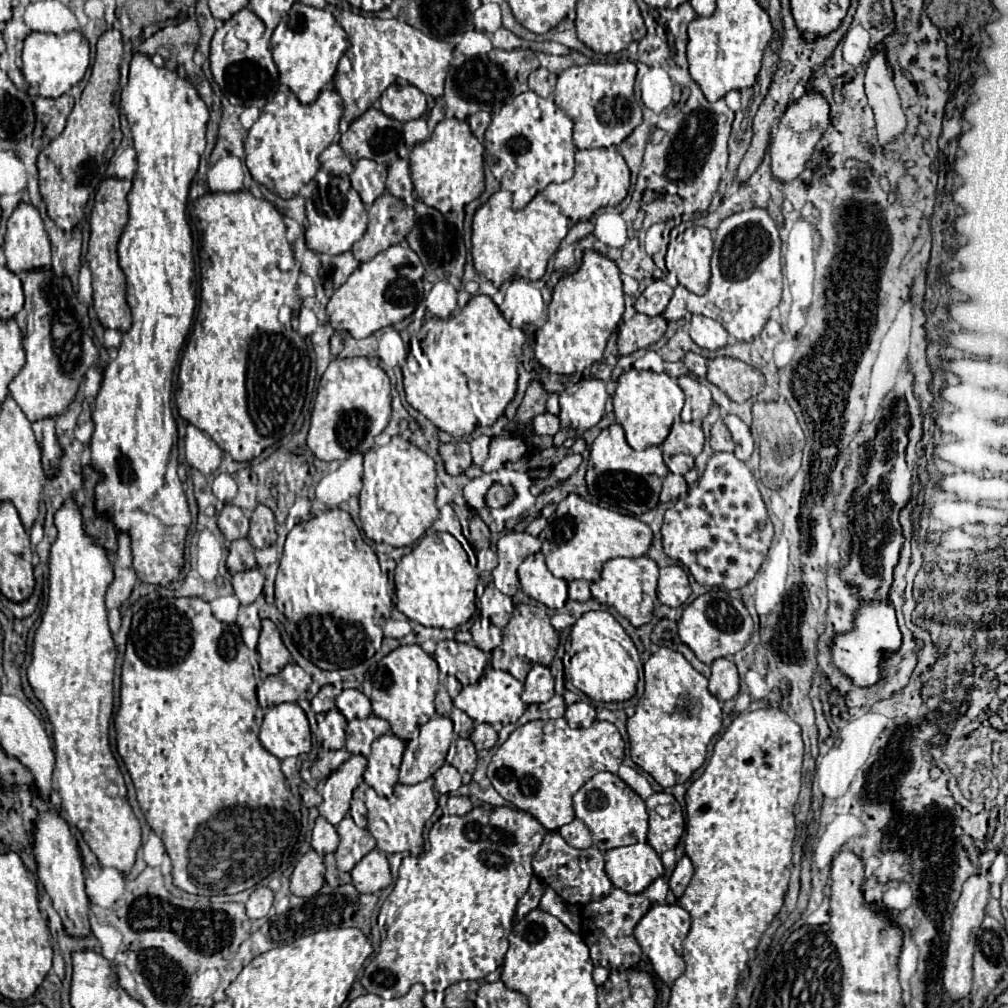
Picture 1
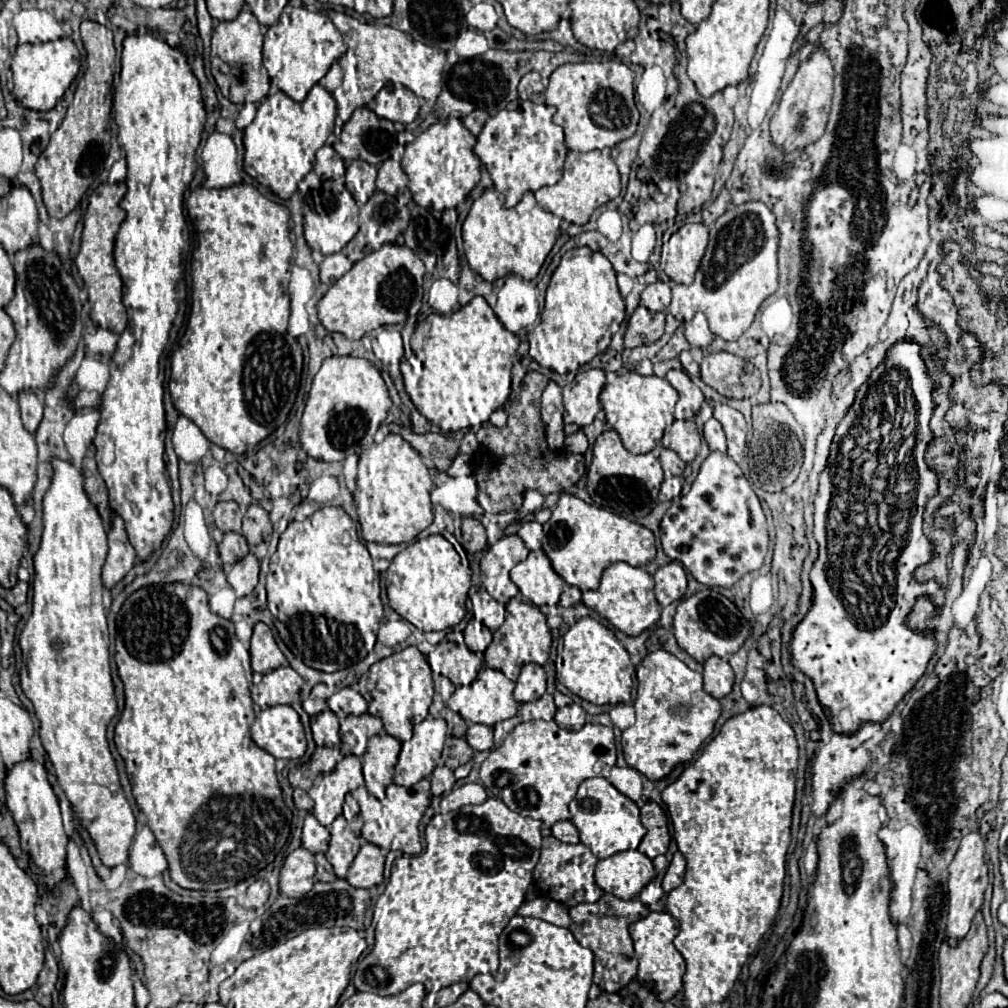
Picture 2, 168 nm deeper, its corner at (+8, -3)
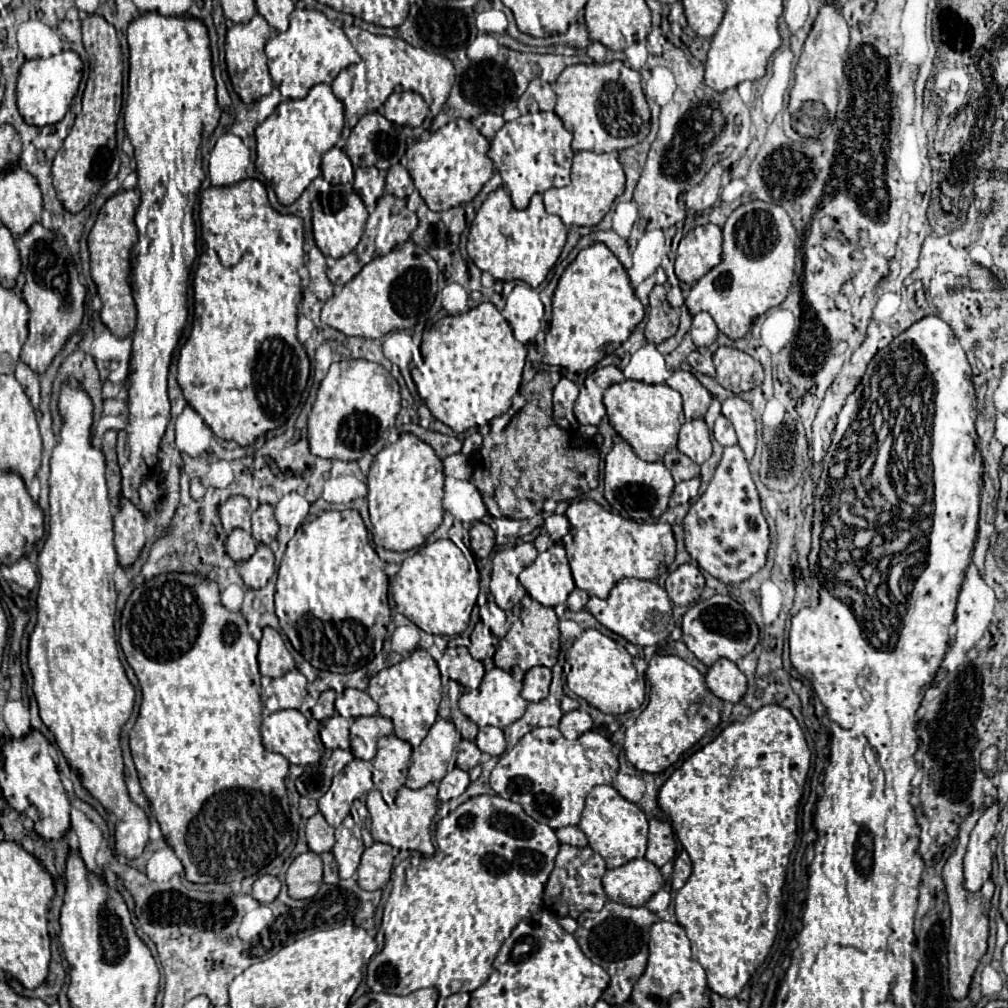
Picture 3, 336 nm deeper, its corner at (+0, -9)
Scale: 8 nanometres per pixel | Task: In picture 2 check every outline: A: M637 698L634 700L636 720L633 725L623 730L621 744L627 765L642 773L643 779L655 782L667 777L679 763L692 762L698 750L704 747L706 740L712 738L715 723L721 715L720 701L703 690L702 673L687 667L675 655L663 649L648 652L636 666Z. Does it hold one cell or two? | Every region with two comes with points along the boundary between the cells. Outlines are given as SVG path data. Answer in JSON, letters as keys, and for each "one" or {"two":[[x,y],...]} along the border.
{"A":"one"}

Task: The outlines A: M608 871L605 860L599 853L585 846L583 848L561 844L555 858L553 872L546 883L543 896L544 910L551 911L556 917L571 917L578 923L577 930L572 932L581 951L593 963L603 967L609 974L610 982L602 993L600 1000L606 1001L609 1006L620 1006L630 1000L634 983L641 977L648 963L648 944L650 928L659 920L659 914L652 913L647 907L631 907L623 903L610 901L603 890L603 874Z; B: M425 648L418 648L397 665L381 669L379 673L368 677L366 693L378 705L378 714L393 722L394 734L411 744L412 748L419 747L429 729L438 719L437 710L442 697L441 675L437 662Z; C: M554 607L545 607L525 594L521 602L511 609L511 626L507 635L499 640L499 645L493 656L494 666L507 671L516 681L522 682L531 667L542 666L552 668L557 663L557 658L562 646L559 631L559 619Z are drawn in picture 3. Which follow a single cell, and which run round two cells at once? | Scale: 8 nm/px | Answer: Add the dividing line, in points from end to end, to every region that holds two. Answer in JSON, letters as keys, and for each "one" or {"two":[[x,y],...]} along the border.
{"A":{"two":[[607,899],[599,910],[585,910],[577,919]]},"B":"one","C":"one"}

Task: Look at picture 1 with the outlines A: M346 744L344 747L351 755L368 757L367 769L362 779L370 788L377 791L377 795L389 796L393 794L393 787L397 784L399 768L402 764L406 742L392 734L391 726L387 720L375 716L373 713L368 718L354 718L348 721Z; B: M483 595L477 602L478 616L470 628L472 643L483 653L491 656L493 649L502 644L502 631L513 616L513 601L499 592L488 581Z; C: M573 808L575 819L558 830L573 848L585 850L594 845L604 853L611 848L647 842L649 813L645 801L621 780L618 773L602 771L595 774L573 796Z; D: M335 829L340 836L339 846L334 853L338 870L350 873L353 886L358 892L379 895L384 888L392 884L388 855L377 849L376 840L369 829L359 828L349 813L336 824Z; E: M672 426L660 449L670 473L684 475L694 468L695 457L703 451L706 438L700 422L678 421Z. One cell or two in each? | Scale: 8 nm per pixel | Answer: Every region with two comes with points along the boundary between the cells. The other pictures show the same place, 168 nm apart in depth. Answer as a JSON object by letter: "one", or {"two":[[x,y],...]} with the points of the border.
{"A":{"two":[[391,733],[380,735],[371,744],[371,751],[368,757]]},"B":{"two":[[478,616],[485,616],[502,630]]},"C":{"two":[[576,817],[588,829],[592,844]]},"D":{"two":[[376,849],[371,849],[350,872]]},"E":{"two":[[694,457],[687,453],[677,453],[665,459]]}}

